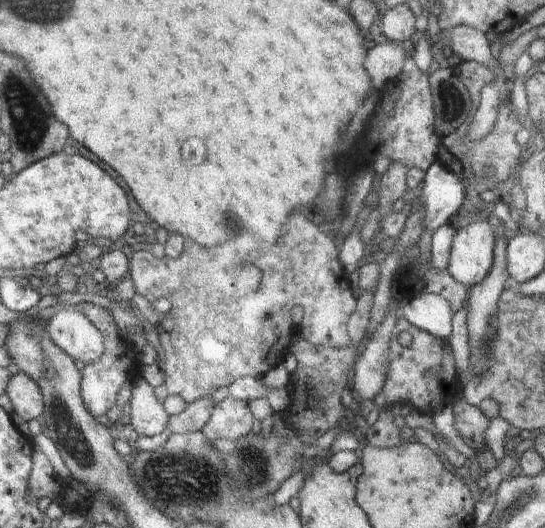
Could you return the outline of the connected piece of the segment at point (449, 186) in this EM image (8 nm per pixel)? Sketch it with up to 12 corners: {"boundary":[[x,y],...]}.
{"boundary":[[433,162],[418,191],[433,235],[465,202],[466,187]]}

